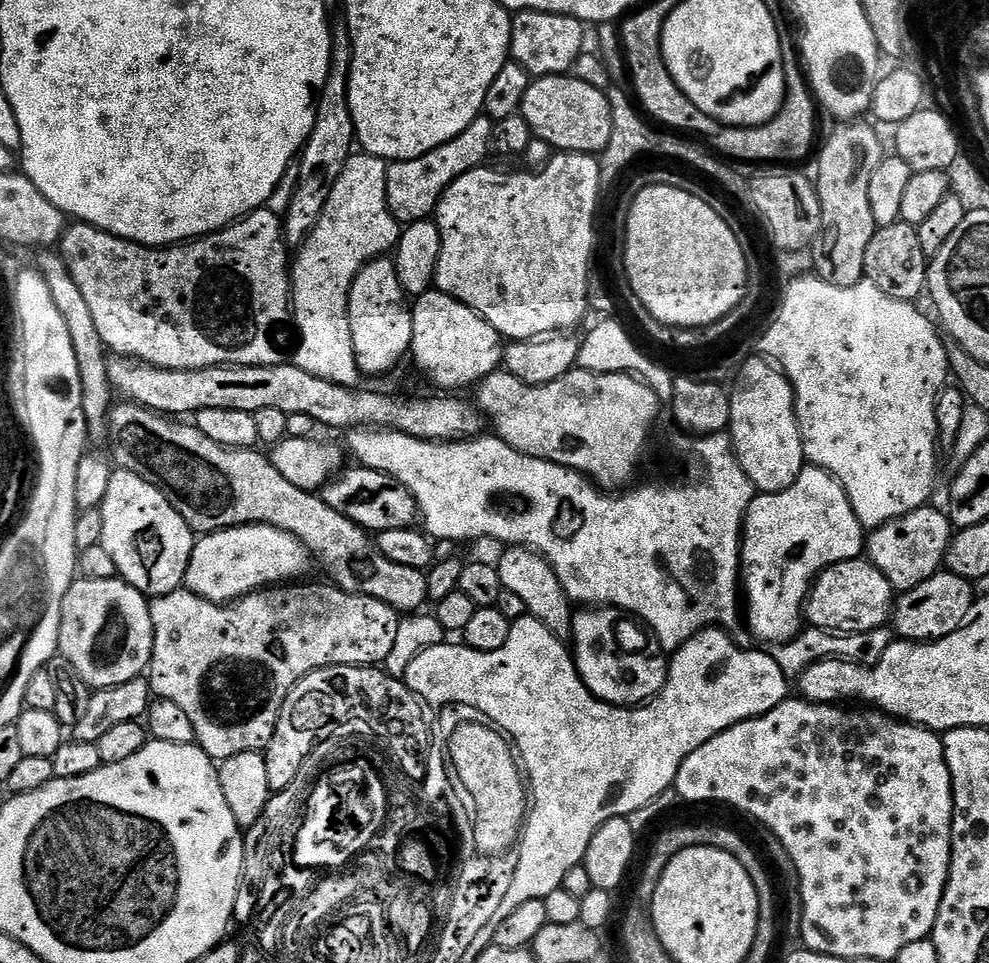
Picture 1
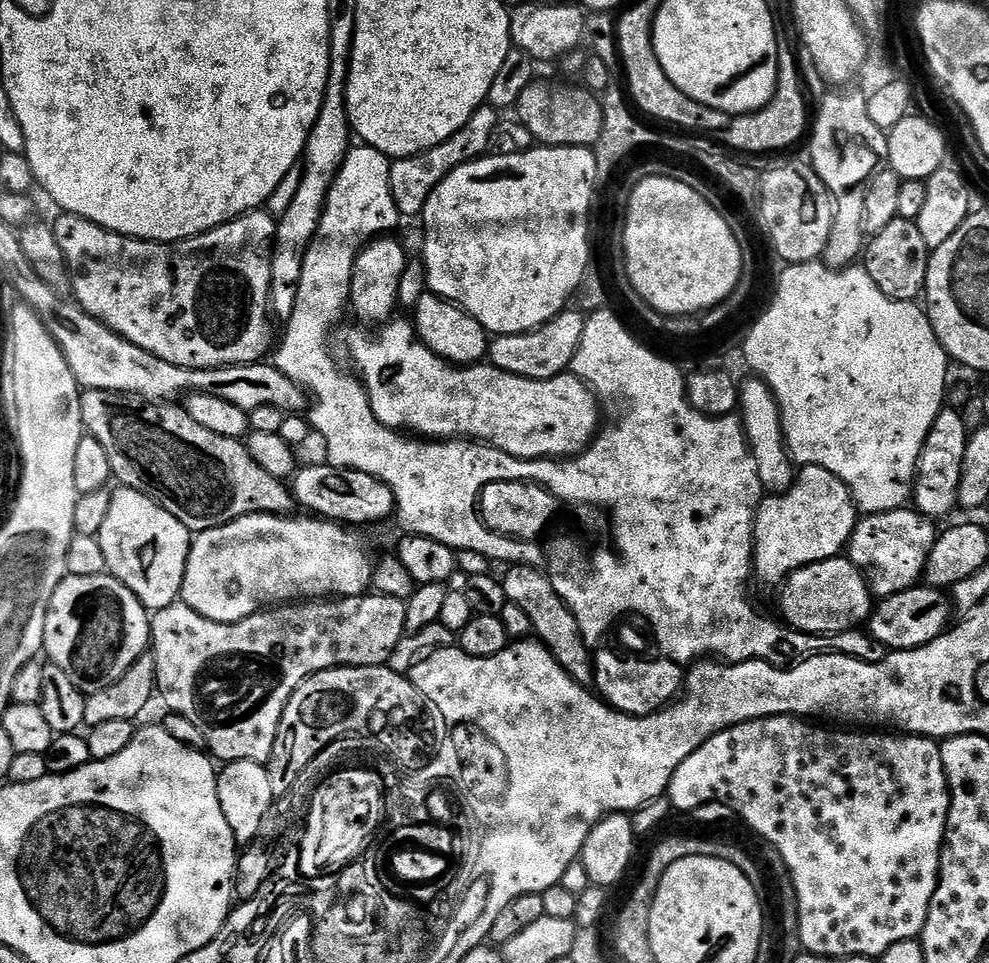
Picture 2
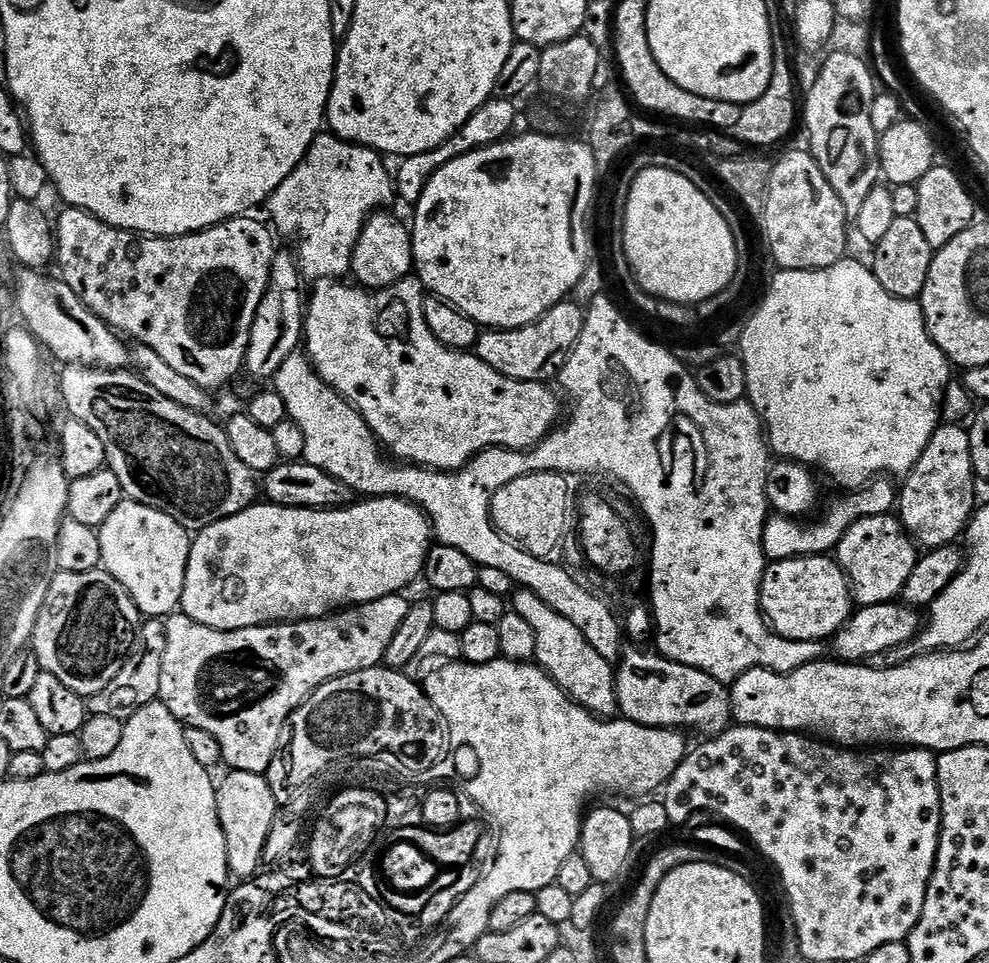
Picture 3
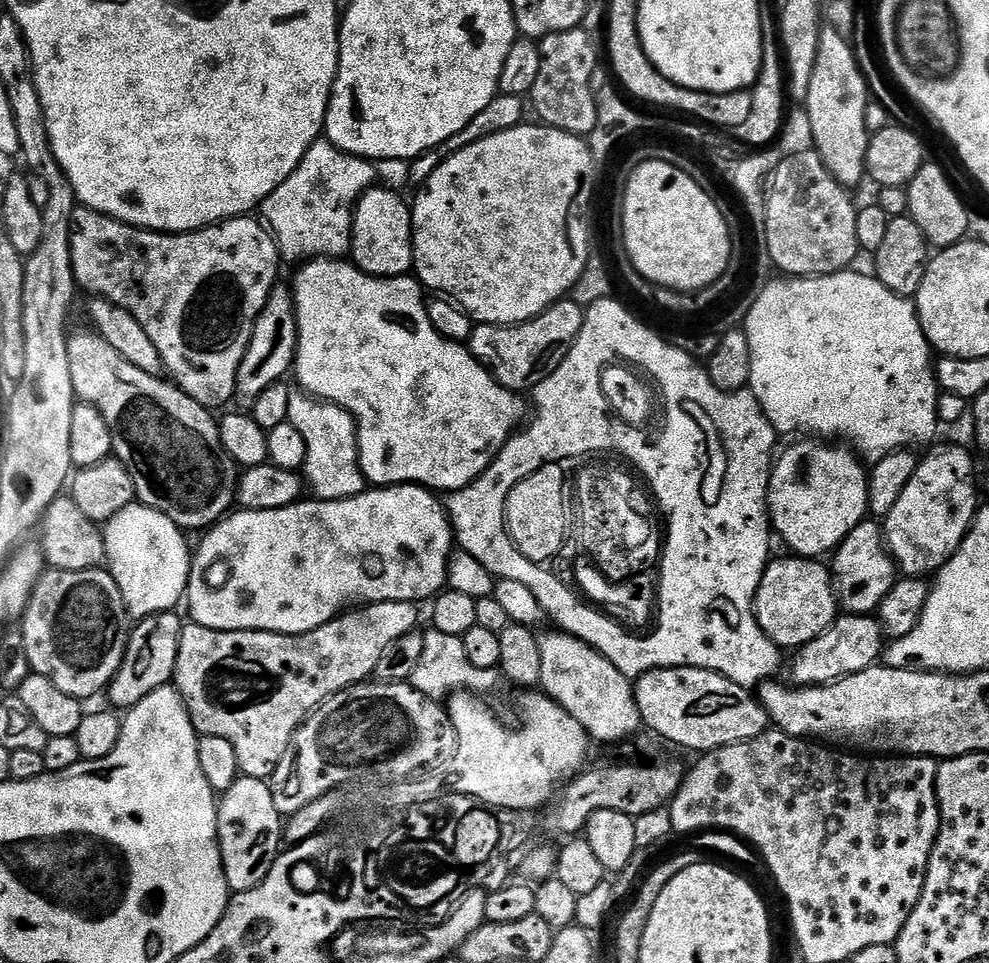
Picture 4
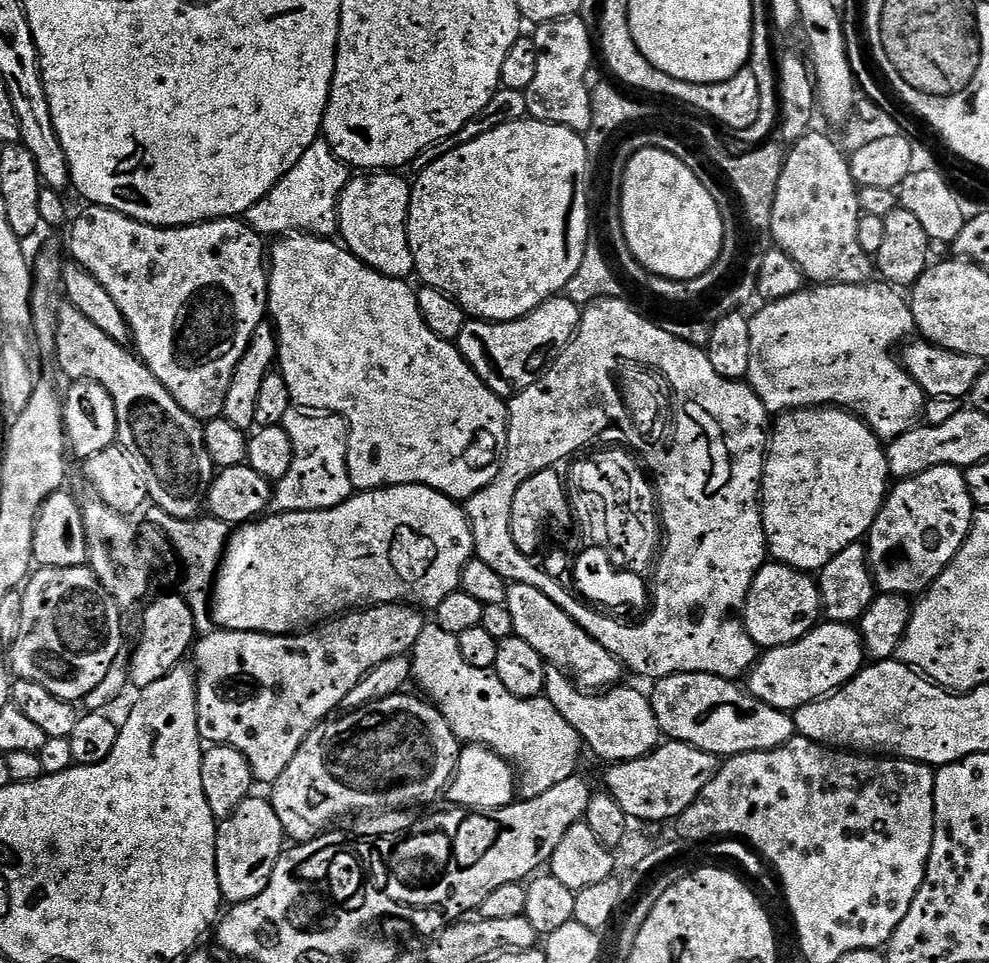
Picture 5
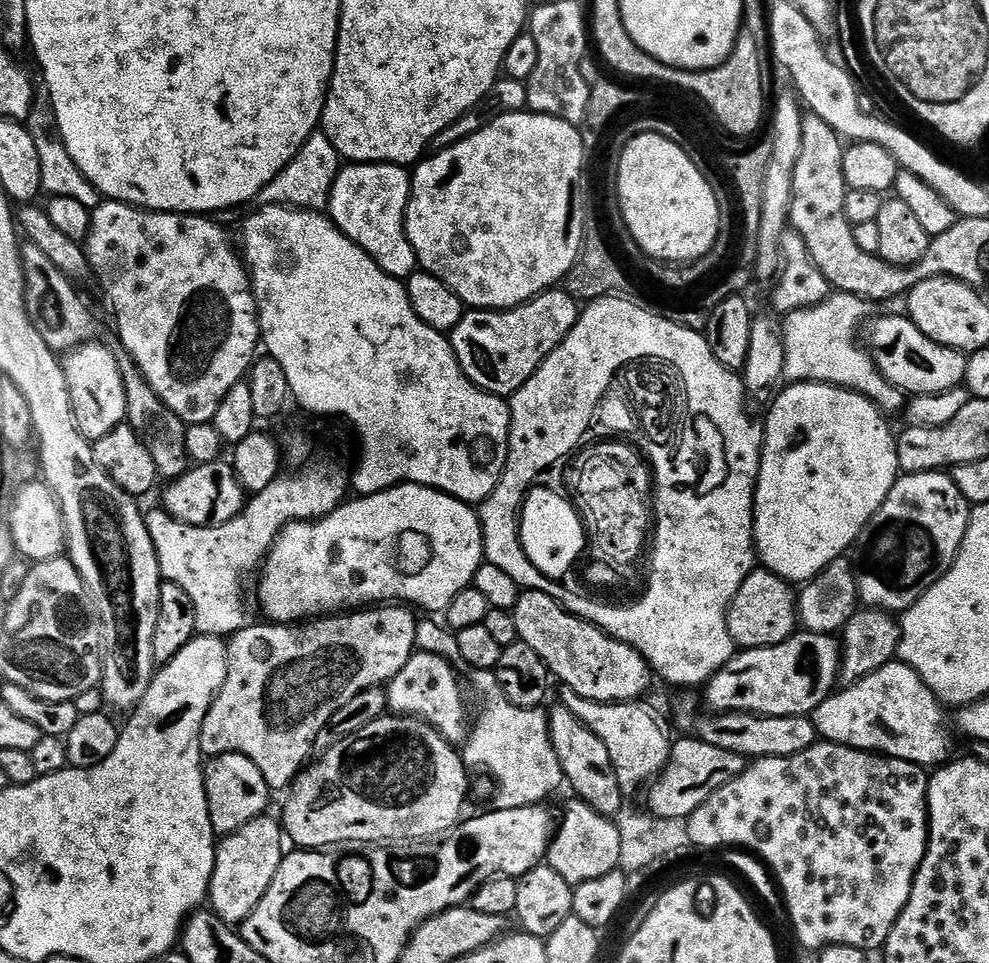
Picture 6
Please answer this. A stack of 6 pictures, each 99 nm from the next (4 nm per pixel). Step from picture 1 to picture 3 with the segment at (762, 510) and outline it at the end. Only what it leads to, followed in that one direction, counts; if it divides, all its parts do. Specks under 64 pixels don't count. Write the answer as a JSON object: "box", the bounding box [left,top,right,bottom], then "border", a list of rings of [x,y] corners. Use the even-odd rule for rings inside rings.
{"box":[764,482,894,562],"border":[[[873,482],[859,490],[853,491],[851,494],[844,494],[844,497],[842,497],[841,500],[836,500],[833,502],[832,505],[829,506],[828,513],[826,513],[825,516],[821,518],[821,520],[816,520],[813,522],[813,524],[804,524],[808,522],[801,522],[799,519],[793,518],[791,516],[782,516],[779,514],[773,515],[771,519],[769,519],[768,523],[764,525],[765,557],[767,557],[769,561],[775,562],[778,560],[792,560],[796,556],[819,556],[821,554],[831,553],[833,549],[835,549],[836,543],[838,543],[838,541],[840,541],[841,538],[843,538],[843,536],[846,534],[846,530],[850,530],[850,526],[854,523],[854,521],[861,520],[862,518],[870,518],[871,516],[883,516],[885,515],[885,513],[889,511],[889,509],[891,509],[891,508],[888,508],[891,506],[891,504],[893,507],[894,500],[893,500],[893,497],[892,497],[892,500],[890,497],[888,497],[888,488],[886,485],[884,485],[884,482]]]}

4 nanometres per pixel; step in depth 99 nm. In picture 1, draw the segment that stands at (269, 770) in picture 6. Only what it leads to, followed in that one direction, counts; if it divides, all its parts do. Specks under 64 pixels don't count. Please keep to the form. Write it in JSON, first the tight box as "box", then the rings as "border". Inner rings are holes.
{"box":[146,582,402,762],"border":[[[300,582],[295,586],[261,588],[259,592],[252,592],[249,596],[244,596],[240,600],[234,600],[227,604],[215,604],[198,594],[188,591],[187,587],[181,586],[165,596],[155,597],[149,603],[148,609],[154,626],[154,650],[146,673],[148,686],[152,689],[153,697],[174,702],[189,716],[190,723],[194,726],[196,743],[213,760],[219,762],[226,758],[234,758],[234,754],[264,752],[268,747],[268,743],[274,738],[276,723],[290,690],[294,690],[296,683],[309,676],[311,672],[317,672],[323,668],[333,668],[339,664],[380,666],[383,665],[384,660],[390,654],[390,649],[394,647],[394,642],[398,638],[398,626],[402,616],[401,613],[394,611],[390,606],[386,606],[386,602],[378,602],[378,598],[370,598],[362,594],[344,592],[328,582],[325,582],[325,584],[304,583],[308,582]]]}

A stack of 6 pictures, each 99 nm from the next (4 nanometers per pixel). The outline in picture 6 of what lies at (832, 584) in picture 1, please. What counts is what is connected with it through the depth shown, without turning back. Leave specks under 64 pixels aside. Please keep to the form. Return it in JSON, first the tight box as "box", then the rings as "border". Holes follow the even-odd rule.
{"box":[728,570,798,649],"border":[[[753,570],[742,582],[738,594],[734,594],[732,605],[728,607],[728,629],[732,640],[741,649],[765,648],[774,646],[789,640],[798,628],[798,617],[796,614],[796,602],[798,596],[793,585],[782,577],[774,575],[767,570]]]}

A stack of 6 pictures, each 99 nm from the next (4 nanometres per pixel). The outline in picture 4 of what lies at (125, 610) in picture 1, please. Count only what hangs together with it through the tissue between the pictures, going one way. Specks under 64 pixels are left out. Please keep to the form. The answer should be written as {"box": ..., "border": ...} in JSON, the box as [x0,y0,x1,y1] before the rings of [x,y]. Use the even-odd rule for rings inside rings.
{"box":[22,567,126,698],"border":[[[99,567],[91,568],[90,570],[82,570],[81,572],[45,571],[44,575],[41,576],[38,583],[36,583],[36,588],[32,592],[32,597],[28,603],[28,609],[25,610],[22,617],[22,625],[24,624],[24,640],[22,636],[22,647],[26,650],[29,669],[31,669],[35,675],[41,676],[42,678],[50,678],[50,682],[54,682],[54,686],[58,686],[58,690],[66,690],[66,694],[70,694],[71,696],[87,698],[87,696],[94,695],[95,692],[103,693],[108,685],[111,684],[113,678],[116,677],[116,671],[124,657],[124,646],[126,643],[126,628],[124,632],[124,622],[126,623],[126,615],[123,596],[119,592],[119,588],[108,570]]]}

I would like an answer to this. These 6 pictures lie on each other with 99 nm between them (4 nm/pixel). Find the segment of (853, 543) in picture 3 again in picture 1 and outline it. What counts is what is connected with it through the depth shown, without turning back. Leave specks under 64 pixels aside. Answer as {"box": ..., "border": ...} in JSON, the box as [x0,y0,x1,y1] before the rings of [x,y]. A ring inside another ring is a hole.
{"box":[867,507,954,593],"border":[[[932,507],[919,508],[867,533],[867,559],[886,576],[886,582],[890,582],[890,586],[897,593],[914,590],[944,568],[946,550],[952,541],[954,529],[947,511],[940,509],[939,512]]]}

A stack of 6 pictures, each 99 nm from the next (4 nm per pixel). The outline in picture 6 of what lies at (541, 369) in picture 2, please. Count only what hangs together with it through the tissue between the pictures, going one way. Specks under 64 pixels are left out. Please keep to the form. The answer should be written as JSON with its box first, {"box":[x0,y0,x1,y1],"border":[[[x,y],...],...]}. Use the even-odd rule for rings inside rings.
{"box":[450,290,581,398],"border":[[[549,290],[516,308],[468,310],[450,333],[452,349],[474,386],[510,398],[567,338],[581,311],[581,305],[566,290]]]}

